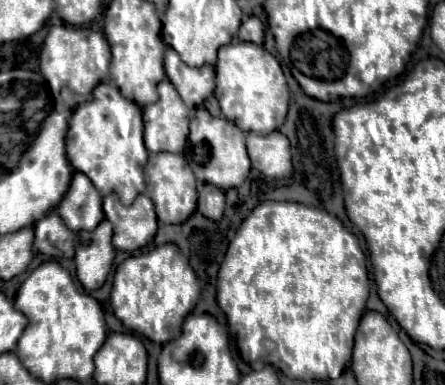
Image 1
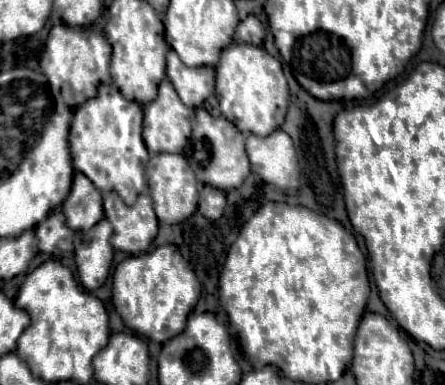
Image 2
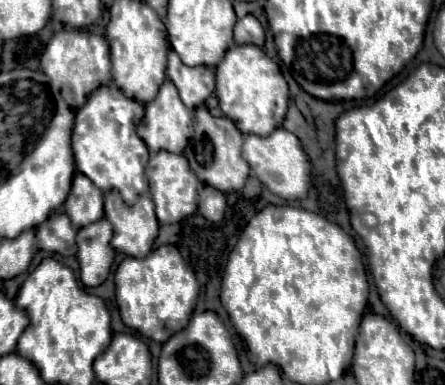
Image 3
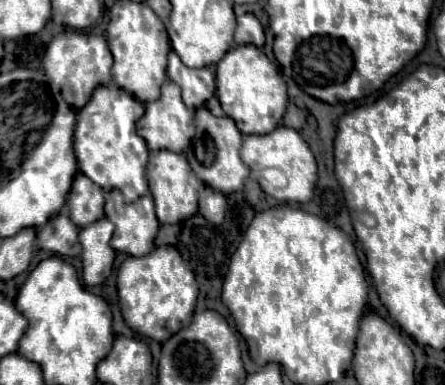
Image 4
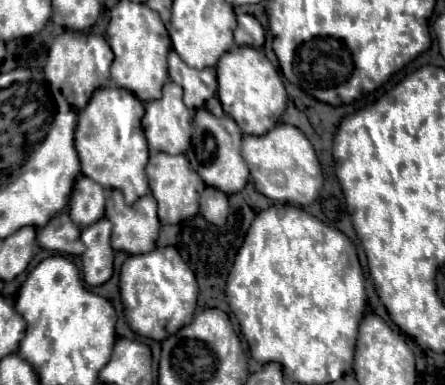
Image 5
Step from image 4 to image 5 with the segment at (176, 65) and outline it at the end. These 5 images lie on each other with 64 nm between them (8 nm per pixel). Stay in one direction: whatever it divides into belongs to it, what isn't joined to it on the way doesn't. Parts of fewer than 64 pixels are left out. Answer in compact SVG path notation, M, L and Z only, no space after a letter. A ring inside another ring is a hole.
M174 50L168 56L168 74L172 82L184 88L184 104L190 110L202 108L206 100L216 94L216 72L210 68L196 70L186 66Z

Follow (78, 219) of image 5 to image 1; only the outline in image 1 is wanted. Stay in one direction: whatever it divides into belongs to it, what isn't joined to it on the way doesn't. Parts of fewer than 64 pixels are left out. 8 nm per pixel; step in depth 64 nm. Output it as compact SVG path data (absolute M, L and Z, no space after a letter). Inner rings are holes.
M74 172L72 184L58 206L58 214L74 232L92 230L96 224L100 224L100 220L104 220L102 196L86 174Z

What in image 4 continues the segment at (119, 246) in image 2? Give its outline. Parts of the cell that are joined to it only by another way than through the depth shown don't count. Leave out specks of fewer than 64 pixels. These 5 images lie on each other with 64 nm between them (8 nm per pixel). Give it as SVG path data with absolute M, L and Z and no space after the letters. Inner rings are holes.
M112 190L106 194L106 216L116 226L112 236L114 250L130 256L146 256L154 248L160 224L150 194L140 196L132 204L124 204L122 194Z

